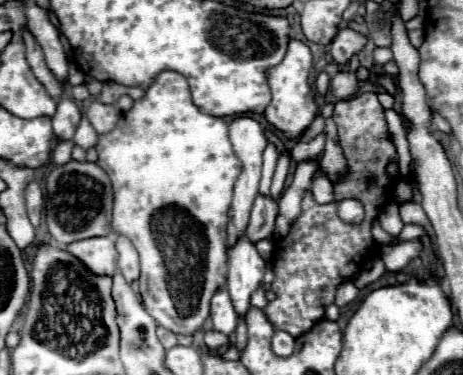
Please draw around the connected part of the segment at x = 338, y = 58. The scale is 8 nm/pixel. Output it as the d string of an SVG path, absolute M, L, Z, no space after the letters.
M343 27L331 41L331 55L335 63L349 63L351 55L359 53L367 43L367 37L351 27Z

